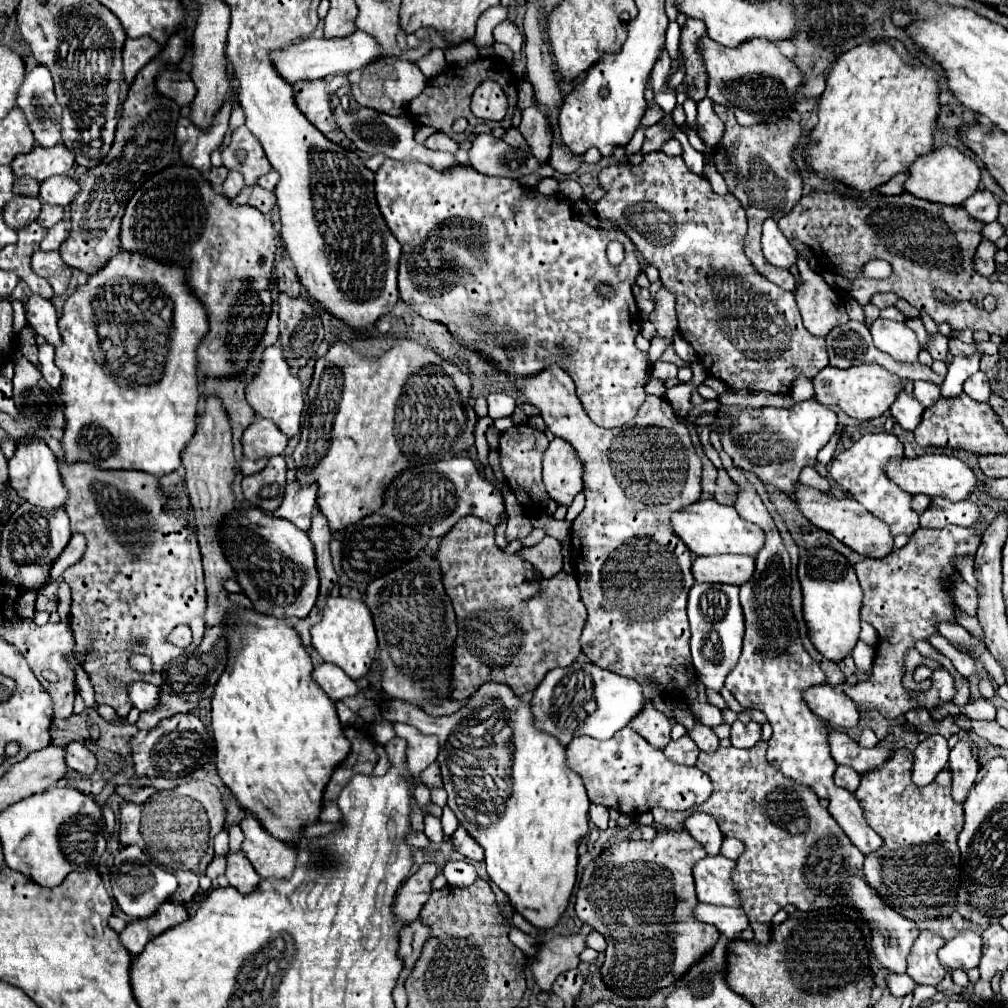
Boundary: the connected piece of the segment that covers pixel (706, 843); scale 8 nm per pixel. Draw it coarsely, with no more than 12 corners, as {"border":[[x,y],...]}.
{"border":[[694,812],[686,830],[718,856],[722,832],[710,814]]}

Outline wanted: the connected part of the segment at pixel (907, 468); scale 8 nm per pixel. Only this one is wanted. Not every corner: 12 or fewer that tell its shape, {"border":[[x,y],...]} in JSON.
{"border":[[924,454],[888,464],[910,494],[968,500],[980,488],[954,456]]}

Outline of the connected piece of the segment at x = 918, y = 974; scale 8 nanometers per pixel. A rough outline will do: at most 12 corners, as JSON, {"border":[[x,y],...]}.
{"border":[[922,930],[908,956],[916,984],[938,986],[946,974],[936,952],[944,940]]}

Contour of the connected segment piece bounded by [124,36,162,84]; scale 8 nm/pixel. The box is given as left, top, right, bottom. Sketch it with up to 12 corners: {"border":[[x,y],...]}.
{"border":[[150,36],[124,44],[124,80],[136,74],[162,50]]}

